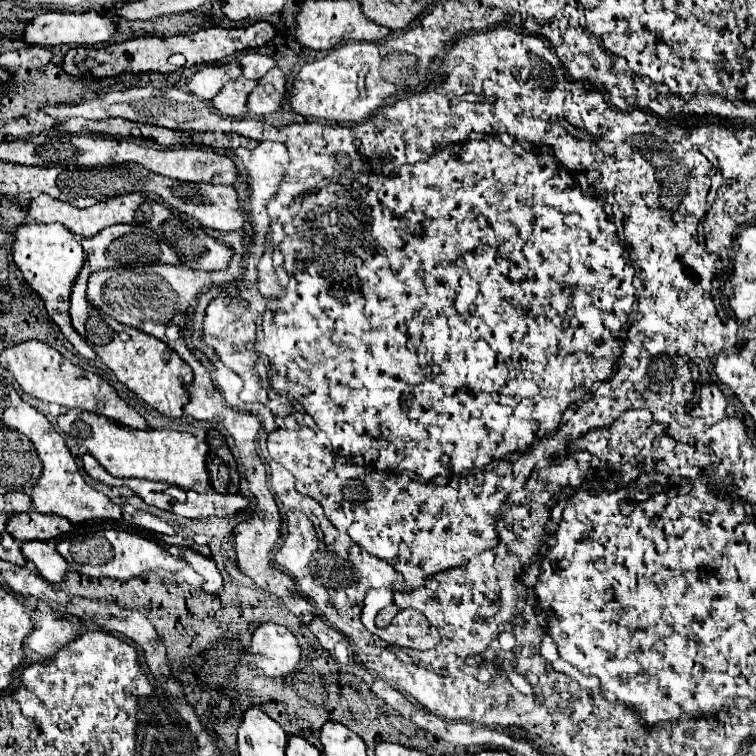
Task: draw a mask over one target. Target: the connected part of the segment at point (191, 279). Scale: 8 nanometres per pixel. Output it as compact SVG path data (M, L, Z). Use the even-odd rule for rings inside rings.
M244 230L236 232L214 232L212 238L226 242L226 246L232 248L232 260L226 270L222 272L202 272L192 270L188 266L170 266L170 264L148 264L142 268L114 268L92 274L92 286L88 292L88 302L104 314L112 316L114 320L138 328L146 334L156 336L162 342L168 342L166 328L174 320L176 314L184 314L184 310L192 304L192 298L196 298L208 284L228 284L240 278L242 274L242 256L246 254L246 238Z

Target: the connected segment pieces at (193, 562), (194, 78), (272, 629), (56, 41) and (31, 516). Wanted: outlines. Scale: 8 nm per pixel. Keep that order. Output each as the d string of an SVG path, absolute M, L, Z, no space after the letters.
M178 548L178 552L180 552L180 558L182 558L186 564L190 564L200 576L206 578L206 582L208 582L208 592L216 592L216 590L222 586L220 572L218 572L218 568L216 568L216 564L214 564L212 558L206 558L206 556L194 552L192 548Z
M230 60L224 64L206 64L204 68L196 70L186 84L190 92L196 94L198 98L212 100L212 96L220 92L222 84L226 84L228 80L236 80L238 76L242 76L242 70L236 60Z
M262 622L254 630L250 652L266 676L286 676L300 662L296 636L286 626L274 622Z
M46 12L34 16L22 34L26 44L34 46L62 46L62 44L76 44L76 46L94 46L110 40L114 34L114 16L102 16L98 12L82 12L82 14L60 14L60 12Z
M20 512L16 516L8 518L8 534L16 540L52 540L62 536L64 532L70 532L72 522L64 520L62 516L48 516L38 512Z

